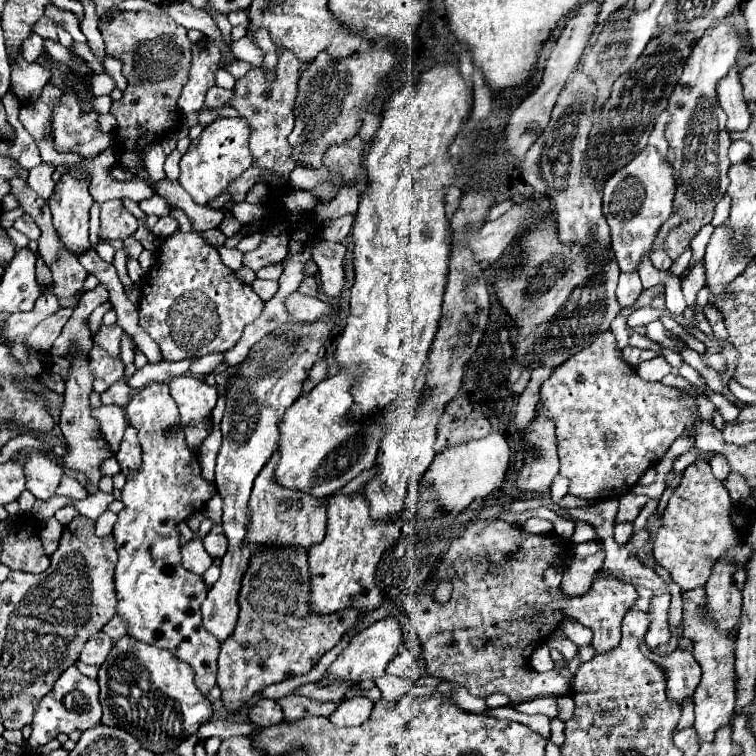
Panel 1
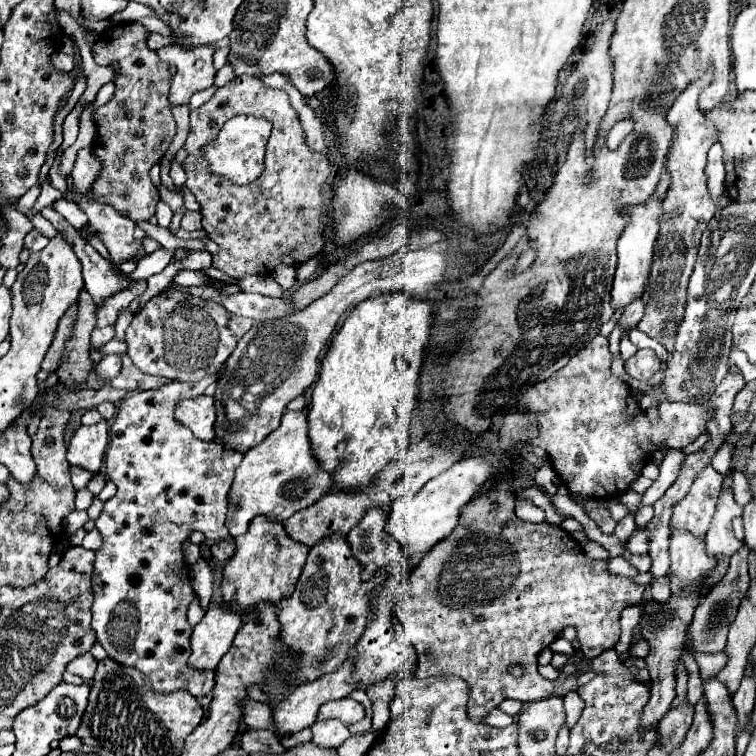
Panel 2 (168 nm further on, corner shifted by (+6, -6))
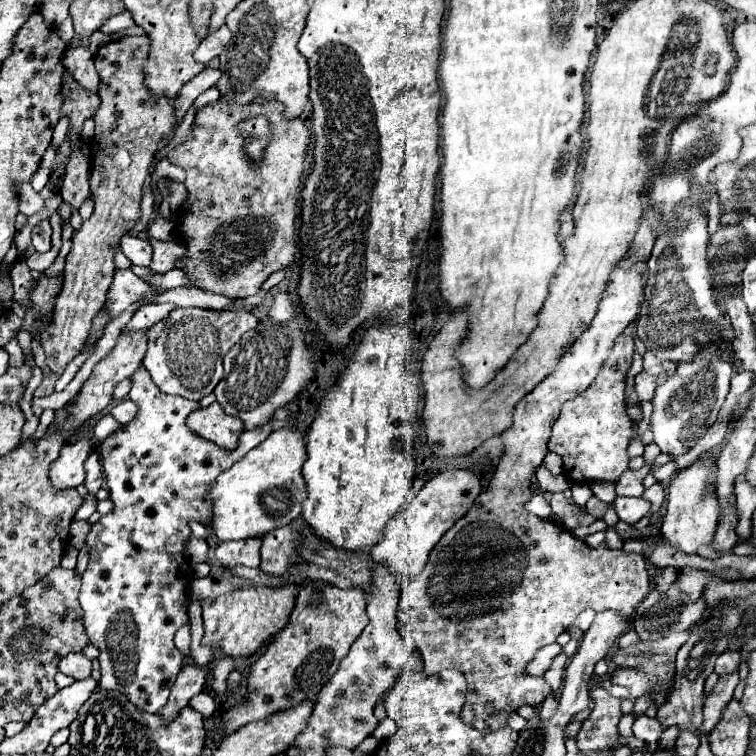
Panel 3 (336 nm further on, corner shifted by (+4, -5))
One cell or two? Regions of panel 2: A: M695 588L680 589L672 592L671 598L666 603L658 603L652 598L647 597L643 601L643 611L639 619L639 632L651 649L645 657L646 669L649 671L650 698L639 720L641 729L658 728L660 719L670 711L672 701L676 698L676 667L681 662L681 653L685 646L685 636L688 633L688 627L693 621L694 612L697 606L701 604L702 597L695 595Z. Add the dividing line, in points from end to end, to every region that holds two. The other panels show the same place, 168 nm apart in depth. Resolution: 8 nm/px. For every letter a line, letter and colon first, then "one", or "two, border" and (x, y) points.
A: one

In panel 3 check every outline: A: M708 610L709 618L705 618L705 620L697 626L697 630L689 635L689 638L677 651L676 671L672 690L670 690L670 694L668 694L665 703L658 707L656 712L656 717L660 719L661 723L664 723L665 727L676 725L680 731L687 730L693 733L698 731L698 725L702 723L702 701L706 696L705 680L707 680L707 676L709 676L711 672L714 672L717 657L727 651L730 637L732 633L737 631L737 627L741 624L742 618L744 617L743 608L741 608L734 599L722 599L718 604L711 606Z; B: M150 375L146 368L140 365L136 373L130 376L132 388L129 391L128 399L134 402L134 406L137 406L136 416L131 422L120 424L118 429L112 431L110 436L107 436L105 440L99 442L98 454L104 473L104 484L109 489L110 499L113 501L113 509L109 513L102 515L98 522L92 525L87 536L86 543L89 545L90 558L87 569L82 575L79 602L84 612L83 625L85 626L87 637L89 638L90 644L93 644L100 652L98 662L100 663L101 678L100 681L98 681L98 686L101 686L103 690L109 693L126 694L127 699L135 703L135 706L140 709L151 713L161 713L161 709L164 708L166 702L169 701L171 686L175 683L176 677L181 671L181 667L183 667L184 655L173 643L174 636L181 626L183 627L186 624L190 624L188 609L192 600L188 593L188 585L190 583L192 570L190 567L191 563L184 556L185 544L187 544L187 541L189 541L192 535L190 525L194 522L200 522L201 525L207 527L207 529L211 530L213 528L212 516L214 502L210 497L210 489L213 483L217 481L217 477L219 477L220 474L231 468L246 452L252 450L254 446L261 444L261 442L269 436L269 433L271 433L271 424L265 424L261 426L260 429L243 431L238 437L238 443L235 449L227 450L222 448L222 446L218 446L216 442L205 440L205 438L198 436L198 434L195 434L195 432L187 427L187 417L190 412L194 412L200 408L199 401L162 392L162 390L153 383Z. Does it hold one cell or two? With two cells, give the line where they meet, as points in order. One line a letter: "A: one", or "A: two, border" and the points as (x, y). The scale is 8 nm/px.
A: one
B: one

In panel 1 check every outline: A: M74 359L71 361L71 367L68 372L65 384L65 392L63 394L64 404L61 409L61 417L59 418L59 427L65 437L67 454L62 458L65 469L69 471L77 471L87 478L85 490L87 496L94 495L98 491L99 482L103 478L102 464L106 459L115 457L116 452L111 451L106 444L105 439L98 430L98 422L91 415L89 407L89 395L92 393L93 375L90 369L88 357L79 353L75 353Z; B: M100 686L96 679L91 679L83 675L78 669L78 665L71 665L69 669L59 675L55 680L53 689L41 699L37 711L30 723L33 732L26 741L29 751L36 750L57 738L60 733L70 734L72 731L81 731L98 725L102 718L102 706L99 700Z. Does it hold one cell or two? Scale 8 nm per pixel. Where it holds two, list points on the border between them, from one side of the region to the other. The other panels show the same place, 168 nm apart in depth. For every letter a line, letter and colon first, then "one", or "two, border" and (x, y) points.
A: one
B: one

